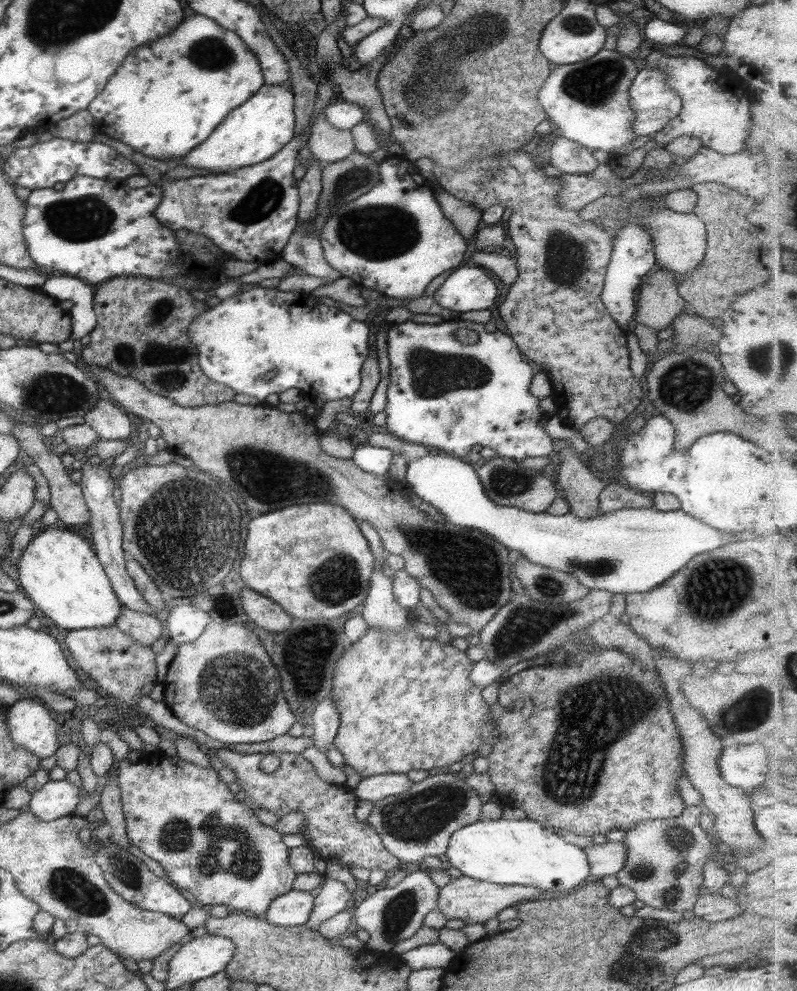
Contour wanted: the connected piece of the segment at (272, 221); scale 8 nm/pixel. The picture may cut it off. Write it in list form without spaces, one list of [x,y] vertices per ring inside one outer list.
[[[310,124],[306,126],[304,132],[293,136],[281,150],[263,162],[244,166],[230,173],[165,181],[159,186],[162,190],[162,197],[154,212],[156,219],[165,229],[175,231],[182,228],[209,238],[229,259],[255,262],[261,265],[279,258],[293,230],[298,226],[299,191],[292,172],[298,163],[299,148],[307,145],[309,129]]]

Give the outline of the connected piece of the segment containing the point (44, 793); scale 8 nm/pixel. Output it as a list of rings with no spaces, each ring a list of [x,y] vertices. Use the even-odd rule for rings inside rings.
[[[65,779],[47,781],[39,790],[32,793],[28,802],[29,812],[43,822],[51,822],[73,814],[80,800],[78,786]]]

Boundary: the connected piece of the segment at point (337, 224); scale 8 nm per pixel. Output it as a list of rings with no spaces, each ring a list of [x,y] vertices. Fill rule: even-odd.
[[[399,156],[385,157],[383,176],[370,191],[347,204],[336,204],[318,239],[323,258],[341,277],[397,299],[419,297],[435,276],[449,268],[457,268],[469,251],[461,235],[441,212],[429,180],[421,177],[412,162]]]

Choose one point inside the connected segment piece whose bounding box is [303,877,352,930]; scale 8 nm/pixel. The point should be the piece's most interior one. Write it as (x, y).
(333, 897)

